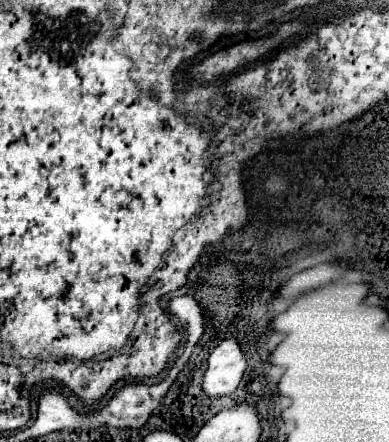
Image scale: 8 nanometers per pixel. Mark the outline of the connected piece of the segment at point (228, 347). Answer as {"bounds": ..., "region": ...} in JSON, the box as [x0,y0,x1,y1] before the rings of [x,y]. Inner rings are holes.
{"bounds":[202,337,246,397],"region":[[[234,337],[224,339],[208,357],[208,369],[202,379],[202,391],[206,397],[232,395],[244,375],[246,359]]]}

